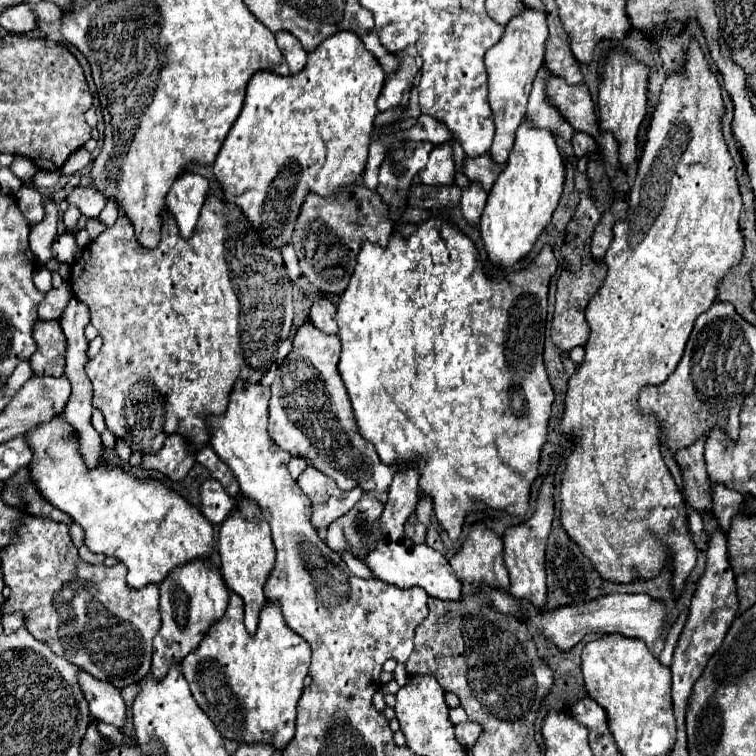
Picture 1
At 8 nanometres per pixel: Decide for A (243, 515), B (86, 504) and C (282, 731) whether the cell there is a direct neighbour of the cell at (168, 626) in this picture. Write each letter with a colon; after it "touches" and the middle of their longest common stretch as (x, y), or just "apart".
A: touches (224, 581)
B: touches (181, 565)
C: touches (208, 630)

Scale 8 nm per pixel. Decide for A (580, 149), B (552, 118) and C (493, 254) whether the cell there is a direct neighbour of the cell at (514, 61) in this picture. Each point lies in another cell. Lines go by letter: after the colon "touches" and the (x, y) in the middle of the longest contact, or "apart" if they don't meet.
A: apart
B: touches (531, 90)
C: touches (514, 141)

